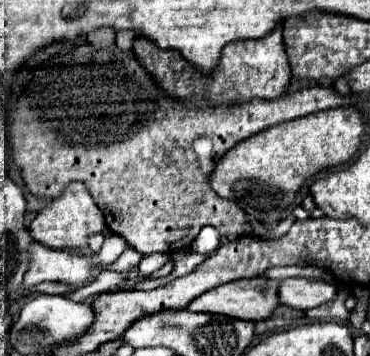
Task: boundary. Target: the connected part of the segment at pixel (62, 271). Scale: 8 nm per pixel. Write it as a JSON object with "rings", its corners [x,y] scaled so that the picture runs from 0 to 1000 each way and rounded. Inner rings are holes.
{"rings":[[[316,666],[284,671],[278,694],[257,711],[230,711],[230,705],[208,705],[208,699],[132,699],[111,683],[89,683],[84,744],[78,744],[78,761],[68,767],[62,801],[84,806],[84,801],[105,801],[116,789],[154,789],[154,795],[176,795],[192,806],[230,806],[262,784],[257,761],[278,761],[284,744],[300,744],[305,733],[316,733],[322,716],[327,716],[327,671],[316,671]]]}

